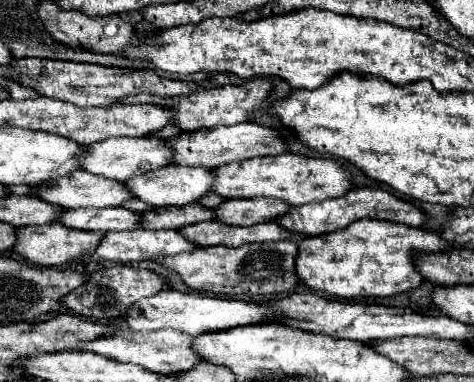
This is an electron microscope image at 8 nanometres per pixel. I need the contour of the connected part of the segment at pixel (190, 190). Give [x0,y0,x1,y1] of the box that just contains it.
[126,164,214,206]

